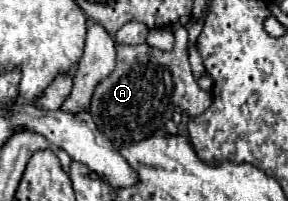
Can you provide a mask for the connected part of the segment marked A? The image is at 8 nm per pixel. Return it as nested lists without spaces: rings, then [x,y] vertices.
[[[179,26],[174,35],[175,47],[169,53],[151,49],[147,43],[141,43],[137,47],[125,43],[117,45],[117,67],[95,87],[89,105],[93,121],[103,135],[109,139],[141,141],[153,131],[165,127],[165,121],[173,117],[175,107],[181,107],[187,115],[193,117],[201,115],[211,105],[211,93],[203,91],[195,83],[189,67],[187,27]]]

